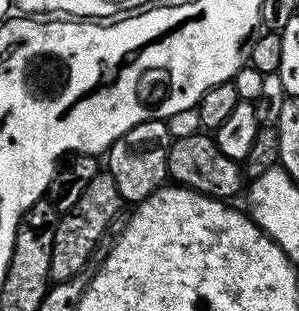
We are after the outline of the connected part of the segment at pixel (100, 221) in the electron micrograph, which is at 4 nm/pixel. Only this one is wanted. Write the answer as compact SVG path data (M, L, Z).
M107 172L94 176L94 181L86 187L86 193L79 198L78 204L74 204L74 208L70 208L70 212L62 215L56 229L56 243L50 260L53 283L70 280L70 276L85 270L92 253L99 248L104 233L119 216L120 206L122 207L122 199L118 192L118 184L114 184L114 176L110 176Z

